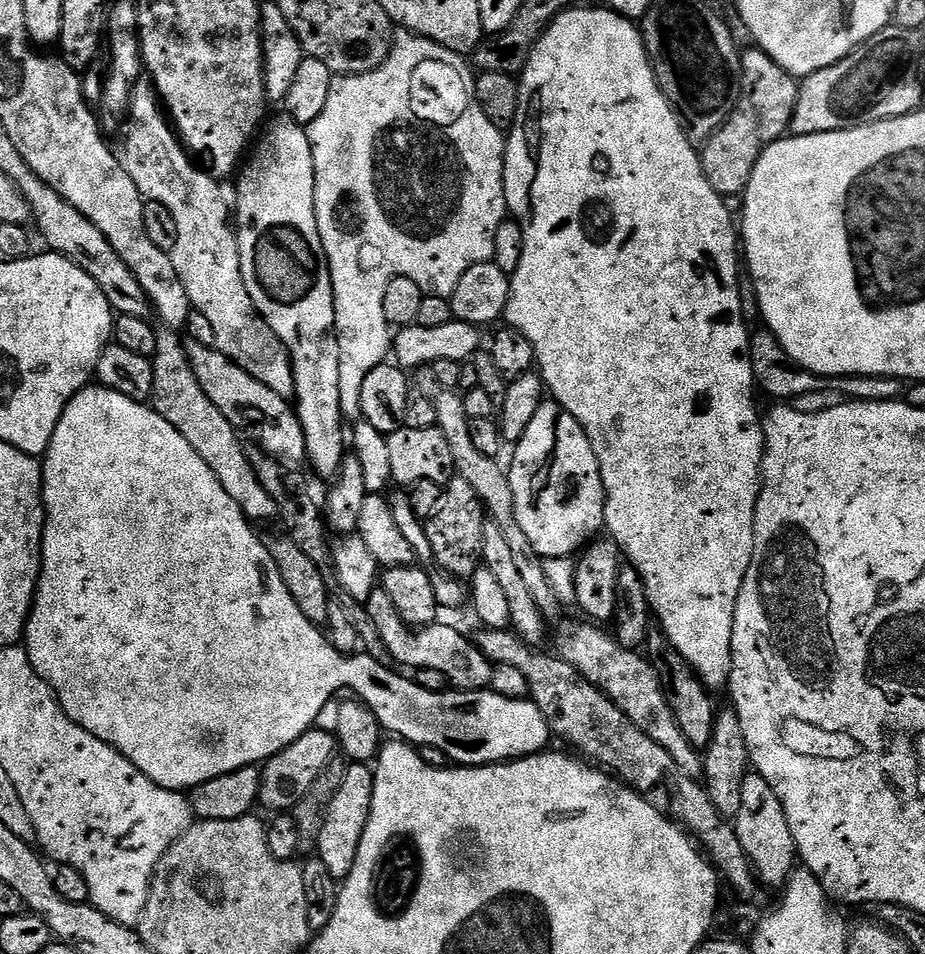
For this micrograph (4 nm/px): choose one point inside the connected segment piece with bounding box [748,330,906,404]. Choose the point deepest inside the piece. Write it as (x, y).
(776, 375)

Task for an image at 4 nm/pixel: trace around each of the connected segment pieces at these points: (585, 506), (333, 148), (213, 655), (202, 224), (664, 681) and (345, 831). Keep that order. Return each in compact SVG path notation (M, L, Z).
M541 404L530 426L526 426L526 434L522 434L522 438L514 445L513 452L516 453L512 456L512 468L510 464L507 473L510 490L514 490L518 526L522 526L526 538L530 538L530 546L534 546L541 558L572 556L579 553L593 538L601 535L604 528L604 487L598 458L580 423L561 404Z
M400 30L400 31L397 31L397 32L396 32L396 33L395 33L395 36L394 36L394 39L393 39L393 41L392 41L392 53L390 53L390 54L389 54L389 55L388 55L388 57L387 57L387 58L386 58L386 62L382 62L382 66L378 66L378 67L377 67L377 68L375 68L375 69L374 69L374 70L370 70L370 71L369 71L369 72L363 72L363 74L362 74L362 75L361 75L361 76L349 76L349 75L347 75L347 74L336 74L336 75L333 75L333 77L332 77L332 85L331 85L331 86L330 86L330 95L328 95L328 96L327 96L327 98L326 98L326 110L322 110L322 114L318 114L318 118L314 118L314 122L313 122L313 123L312 123L312 124L309 124L309 125L307 125L307 128L306 128L306 131L307 131L307 134L308 134L308 137L309 137L309 138L310 138L310 146L311 146L311 147L312 147L312 153L313 153L313 154L314 154L314 210L315 210L315 211L316 211L316 217L317 217L317 218L318 218L318 234L322 234L322 246L323 246L323 247L324 247L324 249L325 249L325 250L326 250L326 258L327 258L327 259L328 259L328 265L329 265L329 266L330 266L330 278L331 278L331 279L332 279L332 289L333 289L333 290L334 290L334 310L335 310L335 311L336 311L336 341L337 341L337 342L338 342L338 346L339 346L339 347L340 347L340 365L339 365L339 366L338 366L338 398L339 398L339 399L340 399L340 413L342 413L342 415L343 415L343 416L344 416L344 419L345 419L345 421L348 421L348 422L356 422L356 421L359 421L359 420L360 420L360 419L361 419L361 415L360 415L360 411L361 411L361 410L362 410L362 382L366 382L366 374L370 374L370 370L374 370L374 366L378 366L378 365L379 365L379 364L382 364L382 363L385 363L385 361L387 361L387 360L388 360L388 359L389 359L389 356L390 356L390 325L389 325L389 324L388 324L388 323L387 323L387 322L386 322L386 314L382 314L382 297L383 297L383 296L384 296L384 295L385 295L385 294L386 294L386 286L387 286L387 285L388 285L388 284L389 284L389 282L391 282L391 280L393 280L393 279L394 279L394 277L396 277L396 276L405 276L405 277L406 277L406 278L410 278L410 279L411 279L411 280L413 280L413 281L414 281L414 282L418 282L418 286L419 286L419 287L420 287L420 289L421 289L421 290L422 290L422 291L424 291L424 292L425 292L425 294L427 294L427 295L430 295L430 296L447 296L447 297L449 297L449 298L451 298L451 296L452 296L452 295L453 295L453 294L454 294L454 290L455 290L455 289L456 289L456 287L457 287L457 286L458 286L458 278L462 278L462 274L466 274L466 270L470 270L470 266L474 266L474 265L475 265L475 264L481 264L481 263L482 263L482 262L486 262L486 261L487 261L487 260L491 260L491 259L492 259L492 255L493 255L493 254L494 254L494 234L498 234L498 226L502 226L502 222L503 222L503 221L504 221L504 220L505 220L505 218L506 218L506 217L507 217L507 216L508 216L508 215L509 215L509 210L508 210L508 203L507 203L507 202L506 202L506 194L505 194L505 193L504 193L504 150L505 150L505 147L506 147L506 136L505 136L505 133L504 133L504 132L503 132L503 131L502 131L502 129L500 129L500 128L499 128L499 127L498 127L498 126L494 126L494 122L490 122L490 118L486 118L486 114L485 114L485 113L484 113L484 111L483 111L483 110L482 110L482 106L481 106L481 105L480 105L480 103L479 103L479 102L478 102L478 98L477 98L477 97L476 97L476 76L475 76L475 75L474 75L474 72L473 72L473 69L472 69L472 68L471 68L471 67L470 67L470 64L469 64L469 68L470 68L470 69L468 69L468 64L467 64L467 62L466 62L466 61L464 61L464 60L467 60L467 59L465 59L465 57L464 57L464 56L463 56L463 55L461 55L461 53L458 53L458 52L452 52L452 51L451 51L451 50L450 50L450 49L449 49L449 48L443 48L443 47L442 47L442 46L441 46L441 44L439 44L439 43L438 43L438 42L434 42L434 41L433 41L433 40L428 40L428 39L427 39L427 38L426 38L426 37L424 37L424 36L417 36L417 35L416 35L416 33L414 33L414 32L410 32L410 31L407 31L407 30Z
M89 386L82 389L64 407L62 418L54 430L54 438L50 442L47 452L42 457L42 503L44 506L44 538L40 554L40 580L36 583L36 597L32 599L32 610L28 614L28 627L24 629L24 635L22 637L23 647L28 653L34 670L48 683L52 695L56 697L56 701L59 702L62 710L69 718L78 726L82 726L82 730L94 734L94 738L102 738L102 742L114 746L114 750L118 750L126 759L134 762L134 766L138 766L138 770L142 770L142 774L146 774L146 778L150 778L150 782L154 782L166 790L187 793L193 788L202 786L202 782L210 782L210 778L218 778L222 774L230 774L234 770L245 768L251 764L257 766L263 765L264 761L270 759L274 754L281 752L286 746L290 746L290 742L294 742L302 734L306 734L308 729L319 721L316 719L323 714L324 707L331 702L332 696L337 695L336 697L339 697L341 695L339 692L343 688L349 688L352 691L349 693L353 697L359 698L371 710L374 718L378 718L380 727L385 733L392 732L388 734L420 748L434 746L438 750L445 752L448 755L449 761L455 762L460 766L502 764L509 760L518 760L522 756L535 756L536 753L545 751L549 747L548 740L551 741L553 739L552 732L548 729L546 718L542 718L542 710L538 710L538 706L530 698L526 700L502 698L502 694L491 690L481 690L478 692L466 692L463 690L431 692L430 690L422 690L422 686L418 686L415 679L408 677L407 680L406 677L399 676L395 672L395 670L397 671L395 667L375 661L374 658L365 654L345 654L339 652L328 641L327 635L317 625L312 624L310 618L306 618L306 614L302 614L302 610L298 610L298 605L294 603L294 598L290 598L290 590L286 590L286 586L282 582L282 574L278 574L278 566L274 562L274 558L268 552L267 546L264 545L261 533L258 534L252 529L255 527L242 514L238 502L234 502L234 498L230 498L230 494L226 494L226 490L222 490L222 482L218 482L218 478L214 478L214 470L210 470L210 466L206 466L206 462L202 462L202 458L198 458L198 454L194 454L194 446L190 446L190 442L186 442L186 438L182 438L182 434L178 434L178 430L174 430L174 426L170 426L170 422L166 422L166 418L162 418L147 403L131 400L130 398L126 398L126 394L118 394L114 390L103 386Z
M141 78L133 84L127 120L128 137L124 140L122 163L144 197L162 202L162 206L174 214L174 222L178 222L178 242L170 253L174 270L178 270L178 278L182 278L182 286L186 286L193 309L210 321L216 339L215 348L242 366L246 374L258 378L262 386L270 386L274 394L295 397L294 370L286 346L261 318L246 290L246 282L242 282L229 201L228 204L224 201L216 185L219 184L217 177L197 167L186 151L152 87L151 79Z
M653 626L648 630L646 659L652 669L660 675L660 685L666 694L666 702L678 722L678 730L682 730L684 737L695 748L707 749L708 743L712 741L718 711L718 705L712 701L713 693L702 683L700 675L689 666L686 658L682 658L682 654L674 650L672 643L665 638L663 628L659 626Z
M349 763L344 769L342 786L338 786L338 794L334 794L334 802L330 802L326 810L326 822L322 822L322 834L318 834L314 852L337 882L345 880L350 870L354 870L358 842L362 842L362 830L366 830L366 822L370 818L375 781L373 769L367 763Z

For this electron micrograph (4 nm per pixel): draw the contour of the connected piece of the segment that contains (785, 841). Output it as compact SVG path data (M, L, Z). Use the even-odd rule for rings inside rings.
M754 770L749 771L748 777L744 779L742 810L738 810L734 817L734 827L738 842L748 856L748 861L756 869L760 883L769 889L783 889L788 882L788 875L798 864L794 834L790 834L790 822L786 822L778 794L774 794L774 790L770 790L770 782L766 782L766 778L762 778Z

